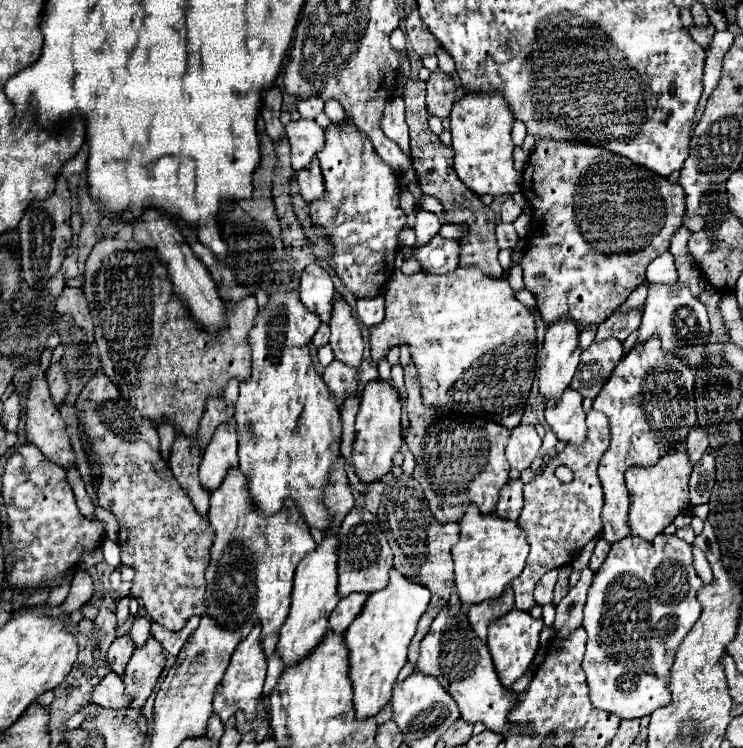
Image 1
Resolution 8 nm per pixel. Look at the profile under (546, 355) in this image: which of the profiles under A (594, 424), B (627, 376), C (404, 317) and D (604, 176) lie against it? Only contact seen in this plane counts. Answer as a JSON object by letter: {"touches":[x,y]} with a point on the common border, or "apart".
{"A":"apart","B":"apart","C":{"touches":[535,362]},"D":{"touches":[567,319]}}

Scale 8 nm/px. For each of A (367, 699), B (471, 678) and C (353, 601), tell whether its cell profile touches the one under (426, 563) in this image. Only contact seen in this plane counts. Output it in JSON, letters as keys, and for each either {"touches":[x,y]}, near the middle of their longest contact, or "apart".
{"A":{"touches":[424,610]},"B":{"touches":[426,634]},"C":"apart"}

